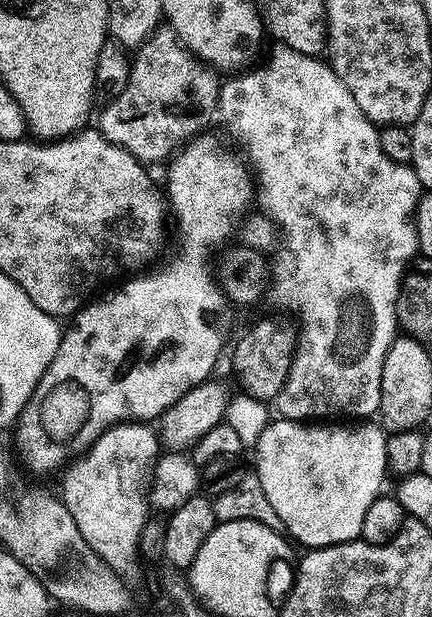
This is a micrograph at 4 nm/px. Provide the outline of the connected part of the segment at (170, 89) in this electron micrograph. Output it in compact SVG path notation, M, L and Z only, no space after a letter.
M169 24L150 31L146 41L135 50L138 51L133 51L124 92L105 103L96 126L102 137L124 148L139 162L165 163L175 151L201 135L210 117L215 117L220 78L182 45Z

